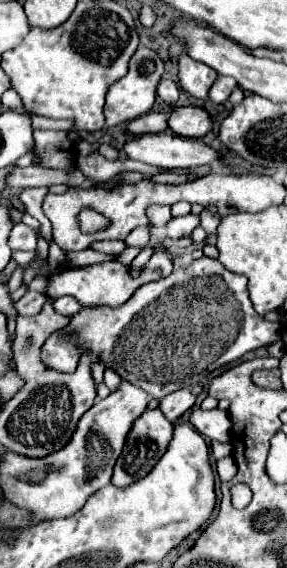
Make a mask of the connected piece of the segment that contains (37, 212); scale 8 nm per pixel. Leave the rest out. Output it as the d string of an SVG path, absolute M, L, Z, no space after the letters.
M27 188L27 190L23 190L23 192L19 194L19 200L21 200L21 204L25 206L25 210L27 210L33 218L39 220L39 224L41 224L41 234L43 234L43 238L51 244L51 242L53 242L53 232L51 232L53 228L51 228L47 216L43 214L43 200L45 200L47 194L49 194L49 188Z

